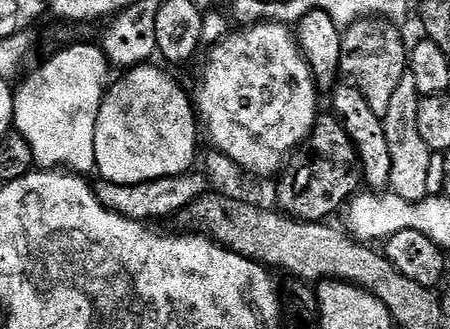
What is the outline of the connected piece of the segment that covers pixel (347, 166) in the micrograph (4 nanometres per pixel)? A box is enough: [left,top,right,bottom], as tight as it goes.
[276,115,364,224]

